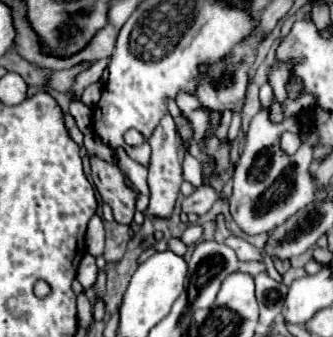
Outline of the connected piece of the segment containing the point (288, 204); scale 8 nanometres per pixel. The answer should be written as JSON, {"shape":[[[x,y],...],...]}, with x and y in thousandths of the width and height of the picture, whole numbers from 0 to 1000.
{"shape":[[[778,326],[778,338],[748,368],[736,439],[700,516],[694,641],[718,677],[754,700],[814,688],[826,671],[850,665],[862,647],[946,593],[928,552],[934,439],[904,439],[880,463],[856,457],[838,439],[838,404],[850,392],[898,392],[892,350],[862,350],[844,368],[820,368],[808,356],[808,332]]]}

